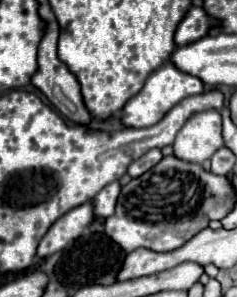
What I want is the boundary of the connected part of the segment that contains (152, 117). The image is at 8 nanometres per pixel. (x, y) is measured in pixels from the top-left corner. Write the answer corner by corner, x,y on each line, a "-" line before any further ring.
173,62
163,64
161,68
157,68
145,82
145,86
141,88
139,94
135,94
123,108
121,112
121,120
125,126
133,126
133,128
145,128
145,126
153,126
157,124
175,104
179,104
183,98
189,96
197,96
205,92
205,84
197,78
191,76
187,72
181,72

